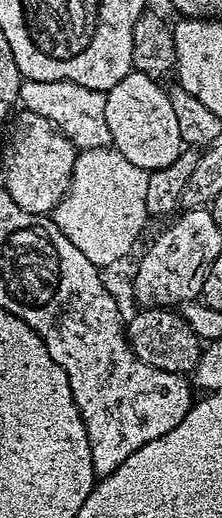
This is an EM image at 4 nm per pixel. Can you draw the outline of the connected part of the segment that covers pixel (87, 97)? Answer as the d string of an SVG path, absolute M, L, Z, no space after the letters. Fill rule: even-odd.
M70 80L39 82L21 81L20 107L42 115L53 123L57 131L65 135L77 150L104 148L110 143L107 122L104 121L104 102L106 93L79 86Z

